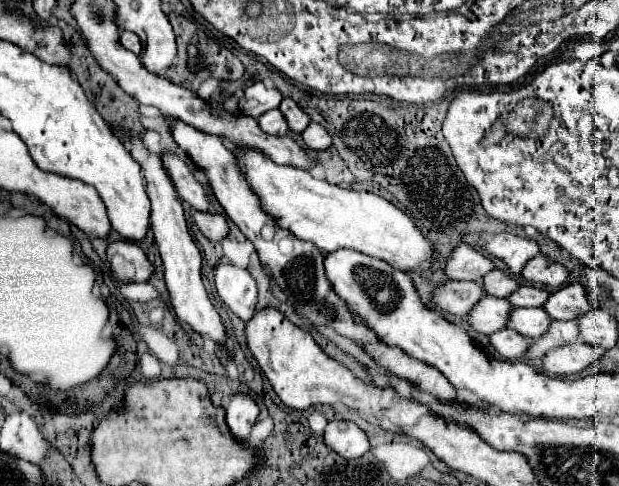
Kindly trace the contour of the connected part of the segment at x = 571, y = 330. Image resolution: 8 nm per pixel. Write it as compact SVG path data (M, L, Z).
M577 318L569 320L569 322L553 322L551 328L533 342L533 346L527 350L527 358L529 360L539 360L545 354L549 354L549 350L555 350L557 346L565 346L569 342L579 342L581 334L577 334Z

